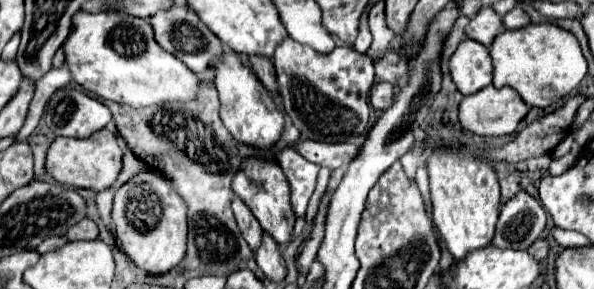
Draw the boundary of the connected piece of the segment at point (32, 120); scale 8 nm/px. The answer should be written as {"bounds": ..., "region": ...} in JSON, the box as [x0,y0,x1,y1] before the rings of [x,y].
{"bounds":[16,62,72,142],"region":[[[64,62],[60,68],[52,68],[48,74],[44,74],[38,84],[36,84],[36,94],[30,102],[30,110],[28,110],[28,116],[26,116],[26,122],[22,126],[22,130],[16,134],[16,142],[20,140],[26,140],[32,130],[38,126],[38,120],[44,112],[44,106],[48,102],[48,98],[62,86],[68,86],[72,82],[72,76],[70,76],[70,70],[68,70],[68,64]]]}

